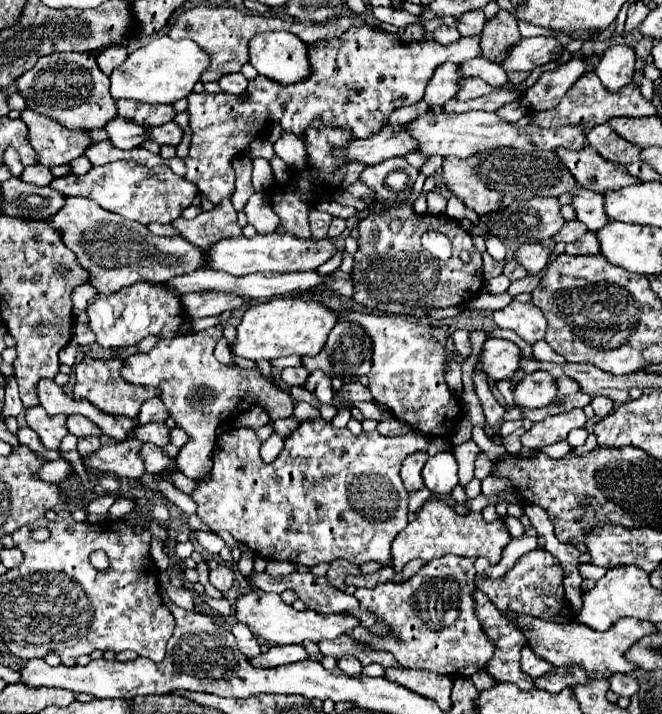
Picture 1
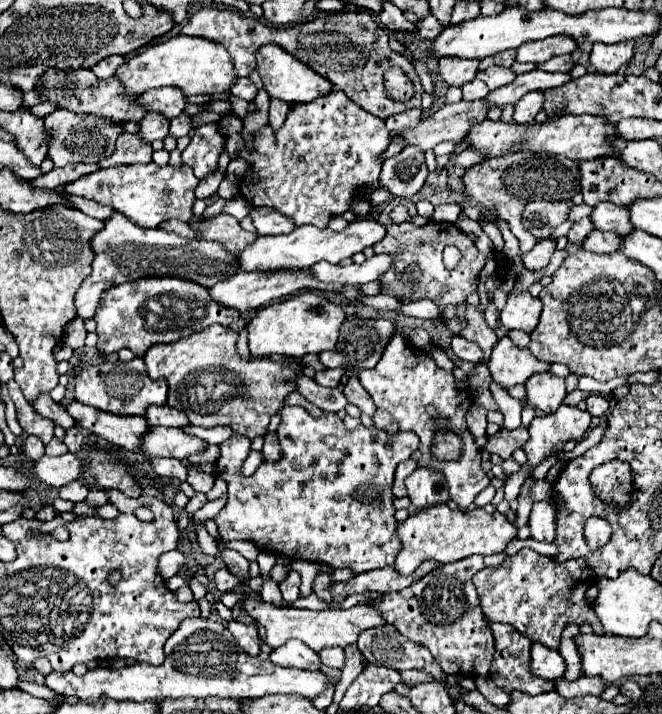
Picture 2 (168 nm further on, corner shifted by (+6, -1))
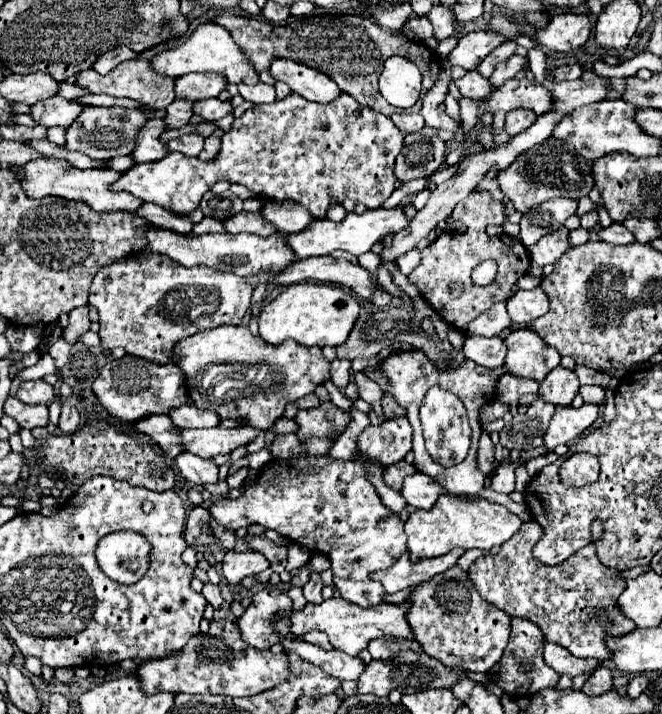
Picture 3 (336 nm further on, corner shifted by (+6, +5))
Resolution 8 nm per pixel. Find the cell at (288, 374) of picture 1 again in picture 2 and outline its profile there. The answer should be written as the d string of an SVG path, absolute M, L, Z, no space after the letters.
M299 375L299 379L297 379L297 391L301 395L305 395L309 401L313 401L323 411L337 413L337 411L345 409L345 405L347 405L345 395L337 387L335 389L321 387L321 385L317 385L313 379L309 379L305 375Z

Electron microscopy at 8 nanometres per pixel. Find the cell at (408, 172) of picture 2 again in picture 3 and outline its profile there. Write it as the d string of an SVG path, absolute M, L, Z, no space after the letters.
M409 133L403 141L403 151L395 161L395 177L401 183L409 183L419 177L433 175L445 161L445 141L439 137L423 137L421 133Z

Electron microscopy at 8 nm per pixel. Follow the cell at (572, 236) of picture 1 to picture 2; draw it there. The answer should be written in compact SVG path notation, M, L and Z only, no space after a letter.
M587 217L587 219L581 219L579 223L575 223L575 225L571 227L567 239L569 239L569 243L581 243L593 229L595 229L595 225L593 225L593 221L591 221L589 217Z

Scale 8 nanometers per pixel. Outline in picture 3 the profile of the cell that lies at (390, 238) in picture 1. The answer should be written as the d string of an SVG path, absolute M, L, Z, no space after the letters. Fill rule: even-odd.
M487 191L471 192L455 206L451 214L454 220L461 221L467 227L467 231L439 235L427 249L423 249L423 259L421 259L423 263L419 263L417 269L409 275L409 281L417 285L423 299L431 303L431 307L441 317L445 317L449 325L465 325L466 331L469 321L473 321L477 315L487 311L493 303L507 301L515 281L529 271L531 265L529 253L519 239L511 239L507 235L499 235L505 239L487 237L488 225L501 225L505 221L503 209L505 209L503 201L495 201ZM485 259L493 259L499 271L493 283L481 287L471 281L471 271L475 265L479 265Z

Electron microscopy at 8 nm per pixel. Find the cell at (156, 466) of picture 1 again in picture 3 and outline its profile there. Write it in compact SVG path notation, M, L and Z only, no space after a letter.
M183 451L173 459L173 463L185 481L191 481L197 485L217 483L217 465L213 463L213 459L201 459Z

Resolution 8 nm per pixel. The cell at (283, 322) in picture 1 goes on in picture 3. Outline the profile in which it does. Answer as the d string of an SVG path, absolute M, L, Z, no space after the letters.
M297 283L285 287L285 291L281 291L261 309L259 335L271 345L281 345L285 339L295 339L305 347L337 347L349 337L357 315L359 303L349 291L327 283Z

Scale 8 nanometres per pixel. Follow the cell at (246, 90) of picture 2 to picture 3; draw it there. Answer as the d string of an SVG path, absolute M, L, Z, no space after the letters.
M257 83L257 85L239 85L239 95L245 101L251 101L255 105L259 103L273 103L275 101L275 87L265 85L265 83Z

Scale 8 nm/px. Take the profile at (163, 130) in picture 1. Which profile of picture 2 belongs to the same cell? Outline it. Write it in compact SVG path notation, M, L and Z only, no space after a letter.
M183 113L183 115L179 115L179 117L175 117L175 119L171 121L169 135L173 135L173 137L179 139L179 137L187 135L191 129L193 129L193 117L187 115L187 113Z

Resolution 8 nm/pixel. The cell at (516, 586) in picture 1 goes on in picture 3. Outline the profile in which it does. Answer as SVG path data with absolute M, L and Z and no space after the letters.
M531 519L521 525L521 529L507 541L513 543L513 559L499 555L489 555L477 559L469 577L475 583L479 595L505 611L509 617L521 617L535 623L547 641L565 647L575 657L595 657L605 661L611 651L605 647L605 635L619 637L635 629L635 623L621 617L617 609L617 597L625 589L625 581L617 579L617 571L599 563L595 553L595 541L601 537L603 525L593 521L591 543L583 551L573 553L559 565L545 565L533 557L533 543L541 539L541 527Z

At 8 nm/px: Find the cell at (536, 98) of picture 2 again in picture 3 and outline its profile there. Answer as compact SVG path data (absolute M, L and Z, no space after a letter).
M515 109L507 113L507 123L505 123L505 131L509 135L517 135L521 131L525 131L533 121L537 119L537 115L531 109Z

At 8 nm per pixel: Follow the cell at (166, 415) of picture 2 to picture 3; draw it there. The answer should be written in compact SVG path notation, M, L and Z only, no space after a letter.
M181 405L181 409L173 409L169 417L177 427L215 427L219 423L217 413L193 405Z

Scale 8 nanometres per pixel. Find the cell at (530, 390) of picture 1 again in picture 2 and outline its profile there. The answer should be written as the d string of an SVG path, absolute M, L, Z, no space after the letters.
M549 371L541 373L541 375L533 375L533 379L529 379L529 383L527 383L527 397L529 397L531 405L545 413L557 411L557 407L565 399L565 395L567 395L565 379L555 377Z

